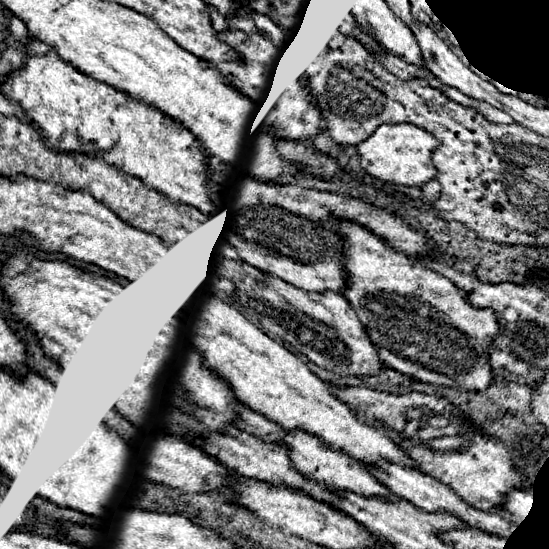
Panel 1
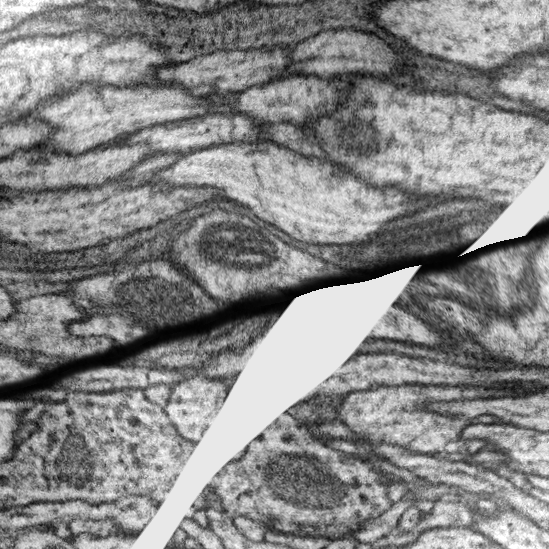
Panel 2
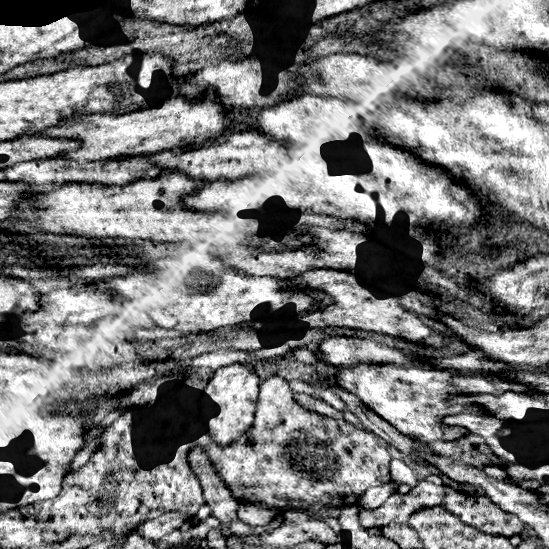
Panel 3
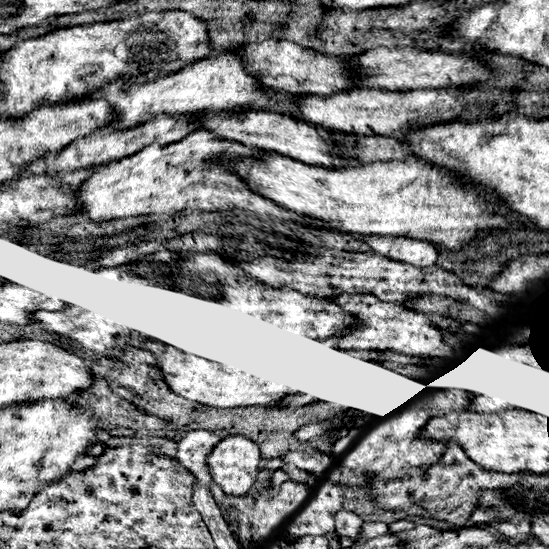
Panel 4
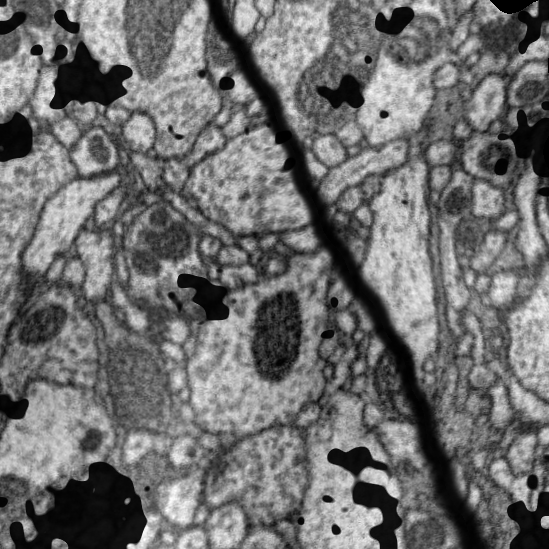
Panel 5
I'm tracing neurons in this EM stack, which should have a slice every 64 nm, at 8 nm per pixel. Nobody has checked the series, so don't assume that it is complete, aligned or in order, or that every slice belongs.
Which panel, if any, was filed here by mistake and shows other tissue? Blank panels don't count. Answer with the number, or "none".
5

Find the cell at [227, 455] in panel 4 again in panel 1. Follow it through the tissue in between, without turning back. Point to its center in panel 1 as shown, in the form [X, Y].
[396, 154]

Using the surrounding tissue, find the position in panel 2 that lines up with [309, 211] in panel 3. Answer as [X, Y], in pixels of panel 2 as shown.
[269, 217]

